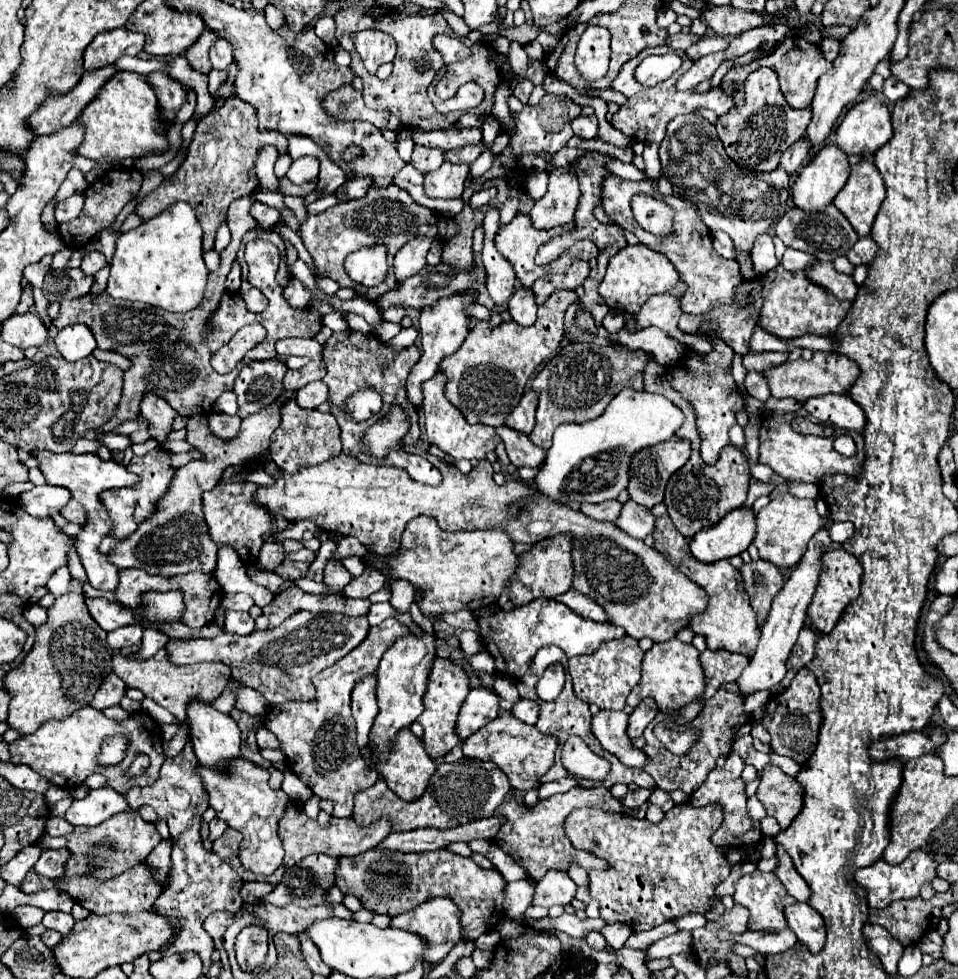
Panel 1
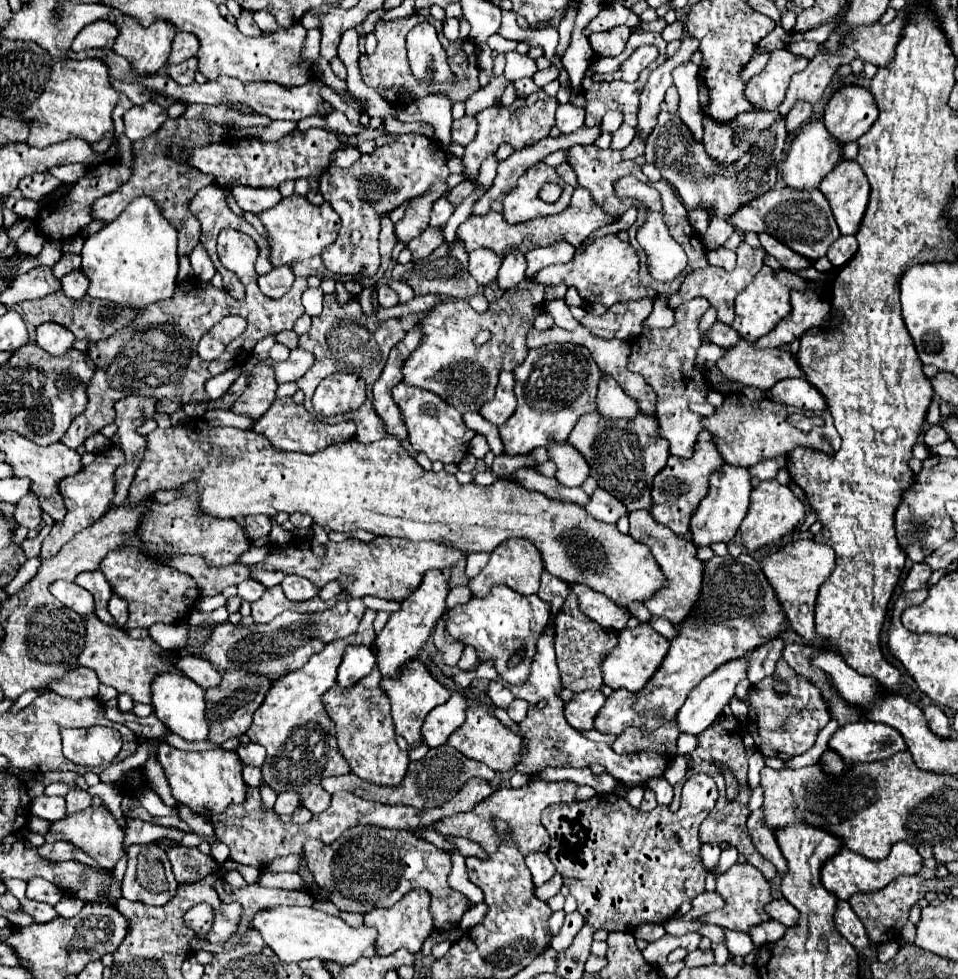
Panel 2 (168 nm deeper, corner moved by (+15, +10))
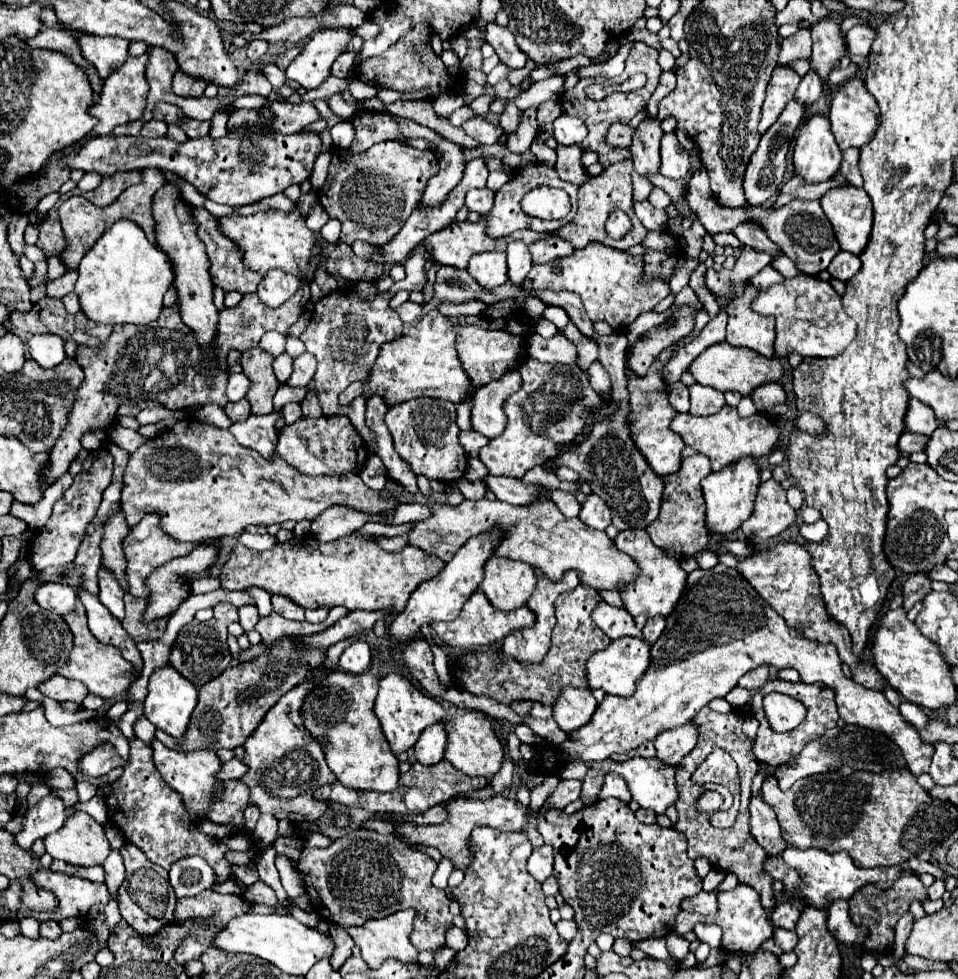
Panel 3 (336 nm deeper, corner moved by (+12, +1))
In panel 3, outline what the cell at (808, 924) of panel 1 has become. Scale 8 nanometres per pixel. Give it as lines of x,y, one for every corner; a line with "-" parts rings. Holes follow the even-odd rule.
782,903
778,905
772,915
770,915
770,921
774,927
782,927
782,929
794,929
796,923
798,923
798,917
800,917
800,911
790,905
790,903

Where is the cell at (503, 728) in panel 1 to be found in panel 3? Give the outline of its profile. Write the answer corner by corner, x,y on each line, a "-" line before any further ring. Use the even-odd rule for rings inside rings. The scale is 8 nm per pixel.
456,711
450,719
444,721
444,731
448,735
448,747
444,757
462,773
468,777
486,777
490,779
498,769
504,759
504,745
496,737
492,729
492,721
484,715
478,715
476,711

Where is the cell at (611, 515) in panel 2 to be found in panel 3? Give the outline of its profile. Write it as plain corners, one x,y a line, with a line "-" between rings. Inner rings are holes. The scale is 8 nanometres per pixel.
588,495
588,499
582,503
580,507
580,513
578,513
580,521
586,523
588,527
592,529
600,529
604,531
610,521
612,521
612,515
610,515
610,507
598,497
598,495

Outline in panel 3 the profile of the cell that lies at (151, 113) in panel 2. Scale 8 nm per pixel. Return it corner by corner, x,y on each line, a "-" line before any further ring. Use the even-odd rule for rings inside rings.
152,119
152,121
148,121
148,123
142,127
140,135
144,135
144,137
164,137
166,131
168,131
166,127
168,127
168,125
166,125
164,121

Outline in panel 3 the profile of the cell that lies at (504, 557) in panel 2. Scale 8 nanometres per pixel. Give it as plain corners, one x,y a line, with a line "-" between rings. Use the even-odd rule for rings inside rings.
492,555
484,567
484,581
480,589
488,601
500,611
522,607
536,587
534,569
528,563
512,561

